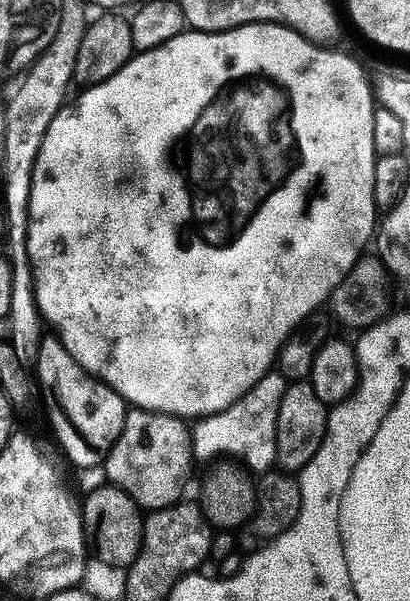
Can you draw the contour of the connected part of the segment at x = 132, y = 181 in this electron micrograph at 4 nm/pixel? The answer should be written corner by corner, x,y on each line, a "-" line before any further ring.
259,23
259,24
257,24
257,25
241,25
241,26
240,26
240,27
236,27
236,28
235,28
235,29
225,29
225,30
224,30
224,31
220,31
220,32
219,32
219,33
203,33
203,32
201,32
201,31
187,31
187,32
184,32
184,33
181,33
181,34
180,34
180,35
176,35
176,36
175,36
175,37
173,37
173,38
172,38
172,39
168,39
168,43
164,43
164,44
163,44
163,45
161,45
161,46
160,46
160,47
156,47
156,48
155,48
155,49
144,49
144,50
141,50
141,51
138,51
138,52
135,52
135,53
134,53
134,54
133,54
133,56
132,56
132,57
131,57
131,58
130,58
130,60
129,60
129,61
128,61
128,62
127,62
127,64
126,64
126,65
124,65
124,66
122,66
122,67
120,67
120,69
119,69
119,70
118,70
118,71
116,71
116,73
115,73
115,74
113,74
113,75
112,75
112,76
111,76
111,77
110,77
110,78
106,78
106,79
104,79
104,80
103,80
103,81
102,81
102,82
98,82
98,83
96,83
96,84
95,84
95,85
92,85
92,86
89,86
89,87
86,87
86,88
83,88
83,89
82,89
82,90
81,90
81,92
83,92
83,93
82,93
82,94
80,94
80,95
79,95
79,97
78,97
78,105
73,105
73,103
67,103
67,104
65,104
65,105
63,105
63,106
62,106
62,110
61,110
61,111
59,111
59,112
58,112
58,114
57,114
57,115
56,115
56,119
52,119
52,123
48,123
48,131
44,131
44,143
40,143
40,151
39,151
39,152
38,152
38,154
37,154
37,155
36,155
36,159
35,159
35,160
34,160
34,166
33,166
33,167
32,167
32,183
31,183
31,184
30,184
30,203
29,203
29,206
28,206
28,220
27,220
27,222
26,222
26,235
25,235
25,238
24,238
24,244
26,244
26,252
24,252
24,258
25,258
25,259
26,259
26,261
27,261
27,263
28,263
28,264
29,264
29,265
30,265
30,271
31,271
31,279
32,279
32,281
33,281
33,291
34,291
34,301
35,301
35,303
36,303
36,305
37,305
37,306
38,306
38,311
39,311
39,313
41,313
41,320
42,320
42,321
43,321
43,322
45,322
45,324
46,324
46,325
47,325
47,326
49,326
49,328
50,328
50,325
51,325
51,327
52,327
52,328
54,328
54,329
51,329
51,330
52,330
52,333
53,333
53,336
55,336
55,337
57,337
57,338
58,338
58,342
60,342
60,344
61,344
61,345
62,345
62,346
64,346
64,347
65,347
65,349
66,349
66,350
67,350
67,351
68,351
68,355
72,355
72,359
76,359
76,363
80,363
80,367
84,367
84,371
88,371
88,372
89,372
89,373
90,373
90,374
92,374
92,375
93,375
93,377
97,377
97,378
98,378
98,380
100,380
100,381
103,381
103,383
104,383
104,384
106,384
106,385
107,385
107,386
108,386
108,387
112,387
112,391
116,391
116,392
117,392
117,393
119,393
119,394
120,394
120,395
121,395
121,397
122,397
122,398
124,398
124,399
125,399
125,400
126,400
126,403
127,403
127,406
130,406
130,407
133,407
133,408
136,408
136,409
151,409
151,411
153,411
153,413
171,413
171,415
173,415
173,417
181,417
181,418
183,418
183,419
191,419
191,418
190,418
190,417
194,417
194,418
193,418
193,419
201,419
201,418
203,418
203,417
210,417
210,416
211,416
211,415
213,415
213,413
223,413
223,411
225,411
225,409
227,409
227,408
228,408
228,406
230,406
230,405
231,405
231,404
232,404
232,403
236,403
236,399
240,399
240,398
241,398
241,397
243,397
243,396
244,396
244,394
245,394
245,393
247,393
247,391
248,391
248,390
250,390
250,388
251,388
251,387
253,387
253,385
254,385
254,384
255,384
255,383
256,383
256,382
258,382
258,381
259,381
259,380
260,380
260,379
261,379
261,378
262,378
262,376
264,376
264,375
265,375
265,373
268,373
268,372
271,372
271,369
272,369
272,366
273,366
273,365
274,365
274,364
275,364
275,361
276,361
276,358
277,358
277,355
278,355
278,352
280,352
280,351
281,351
281,349
282,349
282,346
283,346
283,345
285,345
285,344
286,344
286,342
287,342
287,341
289,341
289,340
290,340
290,335
291,335
291,333
293,333
293,332
294,332
294,330
295,330
295,329
297,329
297,328
298,328
298,326
299,326
299,325
301,325
301,324
302,324
302,322
303,322
303,321
305,321
305,320
306,320
306,318
307,318
307,317
309,317
309,316
310,316
310,314
311,314
311,313
313,313
313,312
315,312
315,311
318,311
318,310
321,310
321,309
322,309
322,308
323,308
323,306
325,306
325,305
326,305
326,304
327,304
327,302
329,302
329,299
330,299
330,296
331,296
331,293
332,293
332,292
333,292
333,290
334,290
334,289
335,289
335,288
337,288
337,286
338,286
338,285
339,285
339,284
341,284
341,282
342,282
342,281
343,281
343,279
345,279
345,277
346,277
346,276
347,276
347,275
348,275
348,273
349,273
349,271
350,271
350,269
351,269
351,268
352,268
352,267
353,267
353,265
354,265
354,264
356,264
356,263
357,263
357,261
358,261
358,259
359,259
359,257
361,257
361,256
362,256
362,255
363,255
363,253
364,253
364,250
365,250
365,249
366,249
366,248
364,248
364,247
365,247
365,245
366,245
366,244
368,244
368,243
369,243
369,241
370,241
370,244
371,244
371,241
372,241
372,238
373,238
373,237
374,237
374,236
375,236
375,233
376,233
376,219
375,219
375,223
374,223
374,213
375,213
375,214
376,214
376,206
375,206
375,204
374,204
374,162
375,162
375,160
376,160
376,152
375,152
375,153
374,153
374,109
375,109
375,110
376,110
376,94
375,94
375,92
374,92
374,90
373,90
373,88
372,88
372,81
371,81
371,78
370,78
370,77
369,77
369,76
368,76
368,77
367,77
367,78
366,78
366,73
365,73
365,71
364,71
364,70
362,70
362,65
361,65
361,63
360,63
360,62
358,62
358,61
357,61
357,59
356,59
356,58
354,58
354,57
349,57
349,55
348,55
348,54
346,54
346,53
337,53
337,51
336,51
336,50
334,50
334,49
330,49
330,48
334,48
334,47
323,47
323,46
322,46
322,45
321,45
321,44
318,44
318,43
315,43
315,42
312,42
312,41
309,41
309,39
307,39
307,38
306,38
306,37
305,37
305,36
304,36
304,35
300,35
300,34
299,34
299,33
297,33
297,31
296,31
296,30
295,30
295,29
290,29
290,28
288,28
288,27
287,27
287,25
272,25
272,24
269,24
269,23

